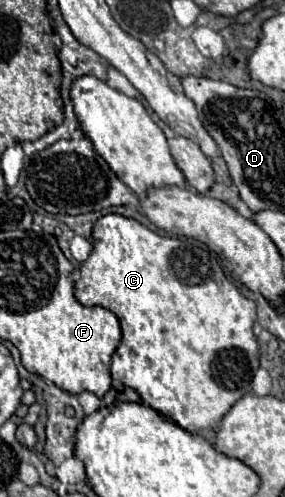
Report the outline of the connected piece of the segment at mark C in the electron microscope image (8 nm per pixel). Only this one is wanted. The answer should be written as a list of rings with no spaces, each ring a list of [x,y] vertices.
[[[120,214],[102,216],[94,224],[92,238],[94,250],[80,266],[82,278],[74,286],[74,296],[80,304],[102,306],[120,320],[122,340],[112,354],[112,378],[136,390],[144,404],[188,432],[218,428],[234,402],[252,388],[254,368],[258,368],[258,342],[252,332],[256,304],[244,298],[226,278],[216,254],[204,250],[194,240],[160,236],[138,220]]]

